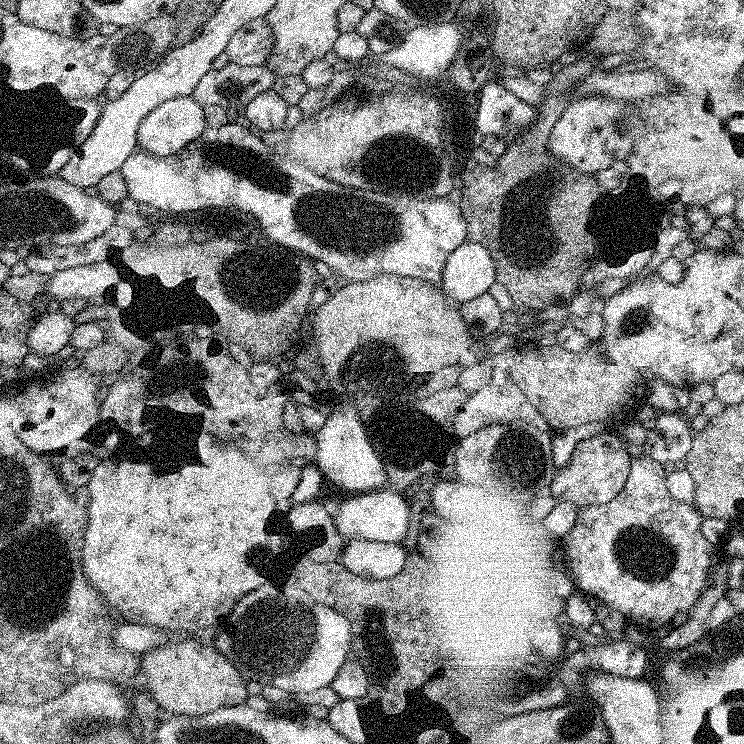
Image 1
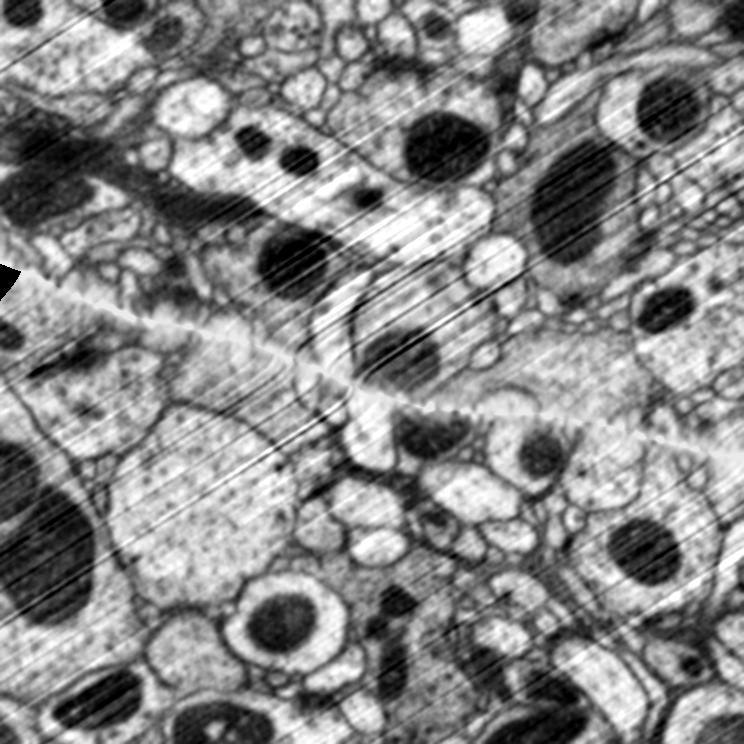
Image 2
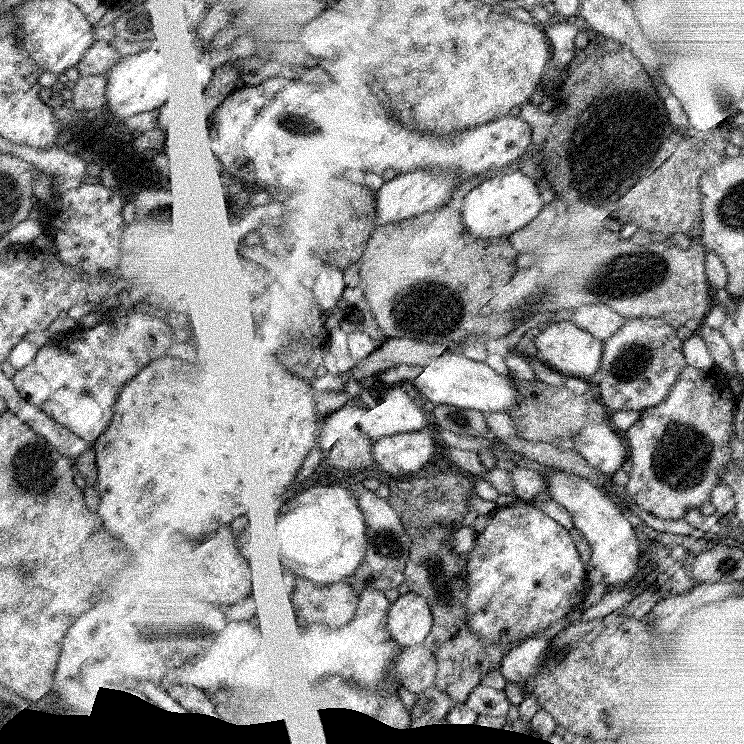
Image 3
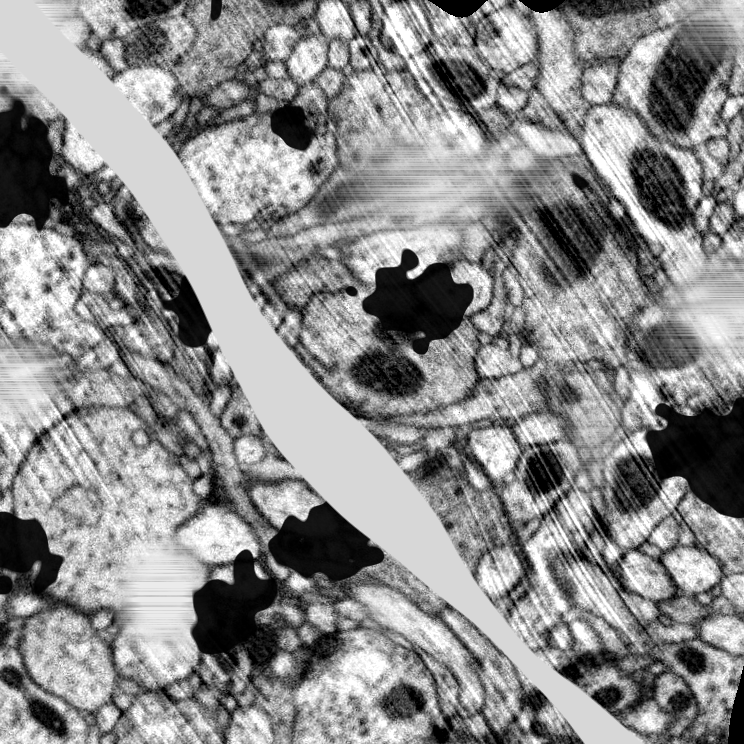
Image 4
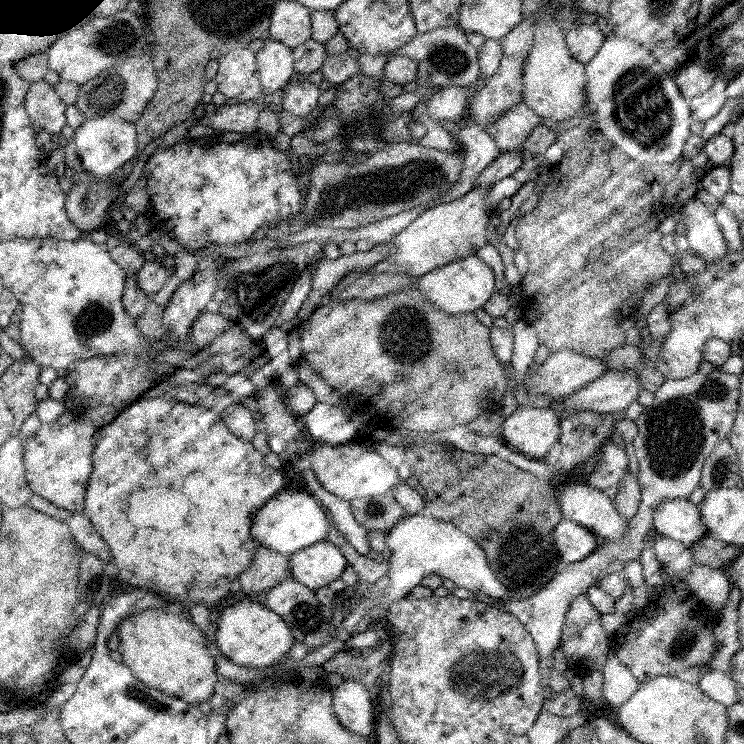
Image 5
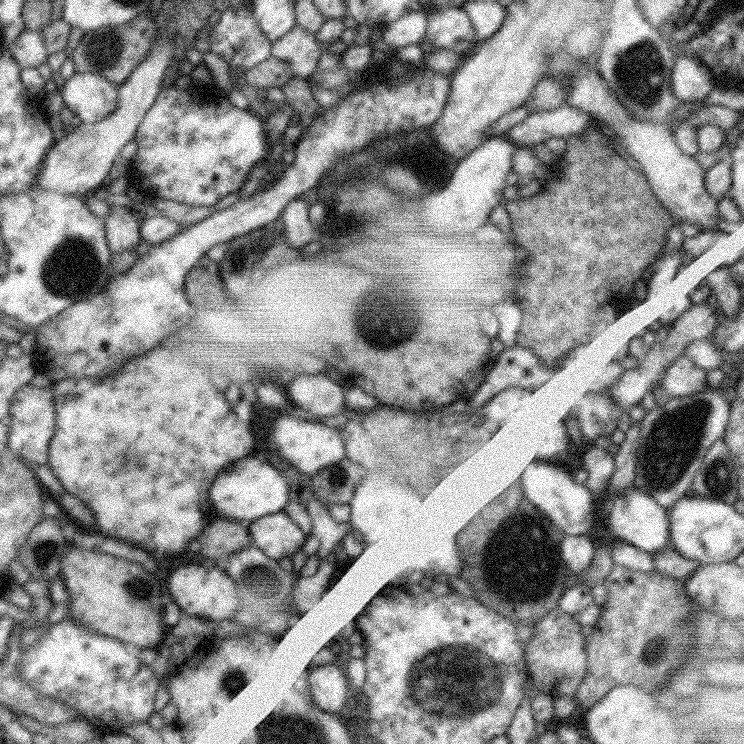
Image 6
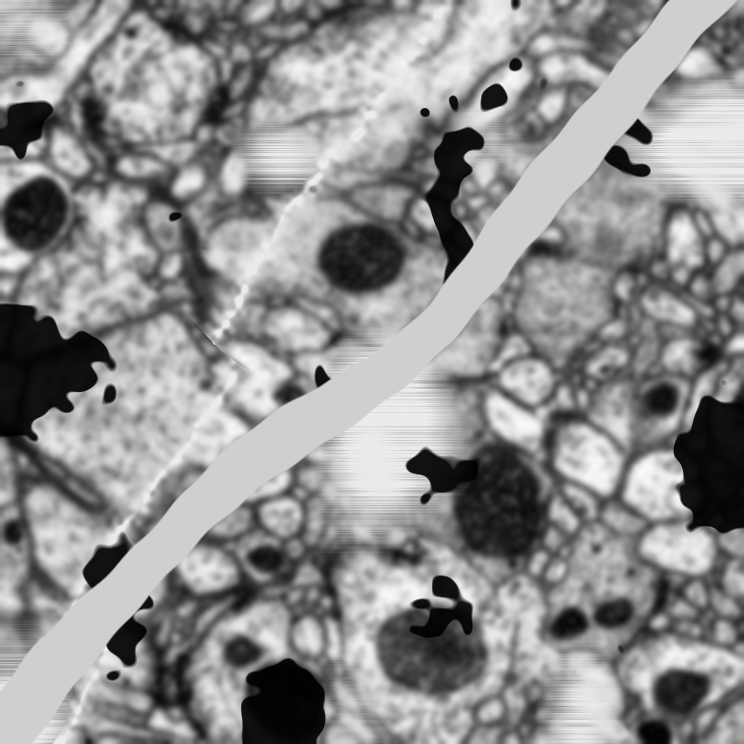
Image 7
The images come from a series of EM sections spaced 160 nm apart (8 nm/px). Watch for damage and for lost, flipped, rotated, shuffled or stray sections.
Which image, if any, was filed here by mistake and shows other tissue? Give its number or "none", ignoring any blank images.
none

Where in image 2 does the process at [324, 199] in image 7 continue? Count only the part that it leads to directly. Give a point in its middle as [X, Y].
[416, 327]

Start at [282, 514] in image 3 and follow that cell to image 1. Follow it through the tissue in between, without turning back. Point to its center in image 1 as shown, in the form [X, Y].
[280, 637]

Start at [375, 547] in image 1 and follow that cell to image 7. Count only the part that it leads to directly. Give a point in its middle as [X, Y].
[284, 516]

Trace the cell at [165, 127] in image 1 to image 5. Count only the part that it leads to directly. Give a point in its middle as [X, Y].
[105, 144]

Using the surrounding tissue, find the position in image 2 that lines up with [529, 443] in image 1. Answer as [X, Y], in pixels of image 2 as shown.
[548, 443]

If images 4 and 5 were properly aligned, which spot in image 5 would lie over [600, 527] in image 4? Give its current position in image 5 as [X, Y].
[646, 488]

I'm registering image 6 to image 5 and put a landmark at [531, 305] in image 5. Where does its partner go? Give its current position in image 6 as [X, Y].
[518, 294]

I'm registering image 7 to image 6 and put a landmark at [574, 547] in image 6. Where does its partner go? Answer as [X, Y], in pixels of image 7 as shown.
[544, 498]

